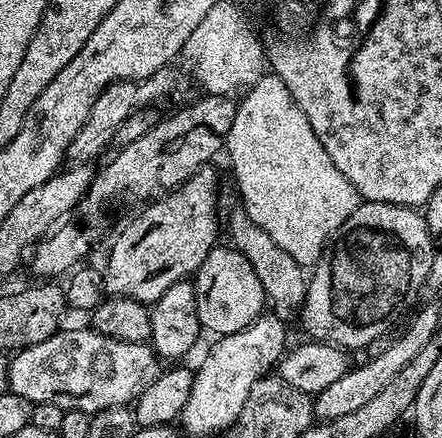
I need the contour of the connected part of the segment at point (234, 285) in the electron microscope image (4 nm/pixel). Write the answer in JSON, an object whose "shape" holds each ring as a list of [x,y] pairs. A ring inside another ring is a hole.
{"shape":[[[216,244],[209,252],[209,256],[205,256],[201,268],[196,270],[193,275],[200,327],[204,331],[212,330],[215,336],[246,330],[249,324],[253,324],[258,320],[259,315],[264,313],[265,306],[263,304],[265,305],[268,301],[267,294],[262,288],[261,280],[258,279],[257,273],[254,272],[253,266],[246,256],[231,244],[223,245]]]}

